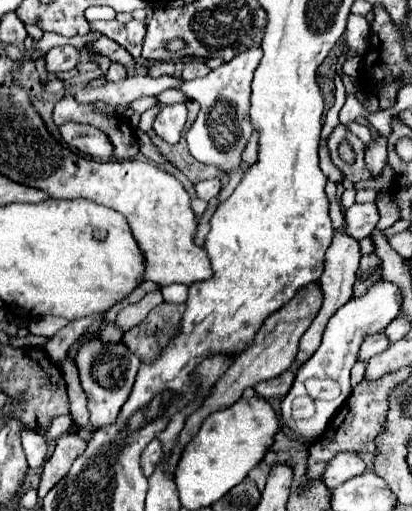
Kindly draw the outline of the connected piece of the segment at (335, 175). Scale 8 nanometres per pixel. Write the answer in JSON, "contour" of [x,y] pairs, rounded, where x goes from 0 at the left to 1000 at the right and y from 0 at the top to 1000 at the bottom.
{"contour":[[[794,276],[779,280],[779,288],[774,288],[774,303],[779,303],[779,335],[794,342],[794,350],[799,350],[799,354],[813,354],[813,358],[833,354],[833,339],[803,319],[803,303],[799,303]]]}

